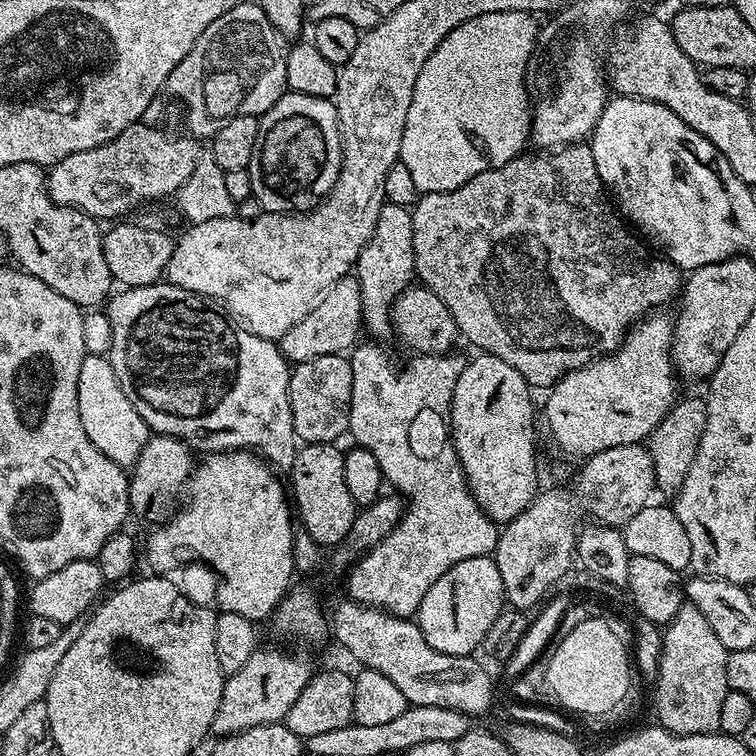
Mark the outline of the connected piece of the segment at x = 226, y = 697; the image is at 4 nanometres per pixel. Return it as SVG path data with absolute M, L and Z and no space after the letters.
M261 647L250 654L242 670L225 679L222 702L218 702L218 714L214 714L212 732L217 737L233 736L254 726L281 723L313 675L313 669L308 669L306 661L287 656L276 648Z

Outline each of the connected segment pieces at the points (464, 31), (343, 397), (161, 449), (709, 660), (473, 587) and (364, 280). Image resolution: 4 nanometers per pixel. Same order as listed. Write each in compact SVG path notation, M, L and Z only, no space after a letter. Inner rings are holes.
M495 12L462 22L426 58L418 82L414 82L414 98L406 113L404 145L399 163L410 170L414 186L425 192L449 192L491 168L500 168L525 151L532 131L532 109L524 85L524 71L536 45L538 24L527 12Z
M347 355L319 356L303 360L288 377L288 401L294 418L297 441L304 444L330 444L348 432L352 361Z
M149 435L142 454L138 454L136 463L130 469L128 477L129 509L135 515L137 512L138 515L144 516L149 512L152 516L165 515L164 517L167 517L177 507L176 499L179 496L181 499L188 481L192 479L194 467L192 456L194 457L193 449L189 448L183 440L173 436Z
M685 603L663 629L659 671L654 676L654 686L660 690L660 714L668 727L675 728L680 736L693 736L707 732L720 732L718 717L722 715L722 701L730 690L726 682L727 650L718 642L710 622L698 611L698 606Z
M479 556L478 558L466 558L466 562L458 562L458 566L450 566L430 590L426 590L426 598L422 598L422 606L418 613L418 623L426 642L434 646L442 654L454 654L455 656L472 656L483 645L486 638L486 630L498 618L498 614L504 611L506 601L504 599L504 587L502 586L502 574L498 574L498 566L492 556Z
M384 203L382 210L378 214L378 222L374 226L374 234L366 242L362 254L356 260L354 269L354 275L360 281L360 289L362 290L363 327L366 329L366 332L372 335L369 337L380 338L376 336L391 337L393 335L392 310L390 305L396 301L398 294L402 294L404 289L413 283L412 271L416 268L416 248L412 243L416 239L414 226L412 225L411 211L397 204Z

